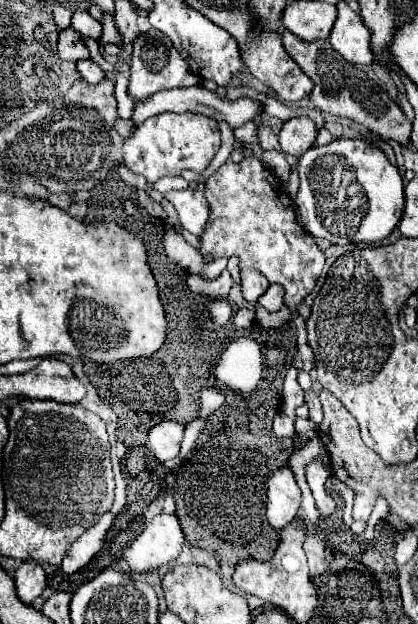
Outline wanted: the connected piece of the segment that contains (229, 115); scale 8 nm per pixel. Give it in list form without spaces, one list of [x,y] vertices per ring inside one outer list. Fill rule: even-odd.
[[[197,85],[197,87],[189,87],[189,89],[171,89],[165,93],[155,93],[153,97],[147,97],[145,101],[137,101],[135,103],[135,113],[133,113],[133,121],[139,125],[145,119],[165,113],[165,111],[173,111],[173,113],[185,113],[185,111],[193,111],[193,113],[205,113],[207,117],[213,117],[215,121],[225,121],[231,129],[237,129],[249,121],[253,121],[253,117],[263,109],[261,101],[251,99],[251,97],[243,97],[237,101],[229,101],[229,99],[221,99],[217,93],[207,91],[205,87]]]

